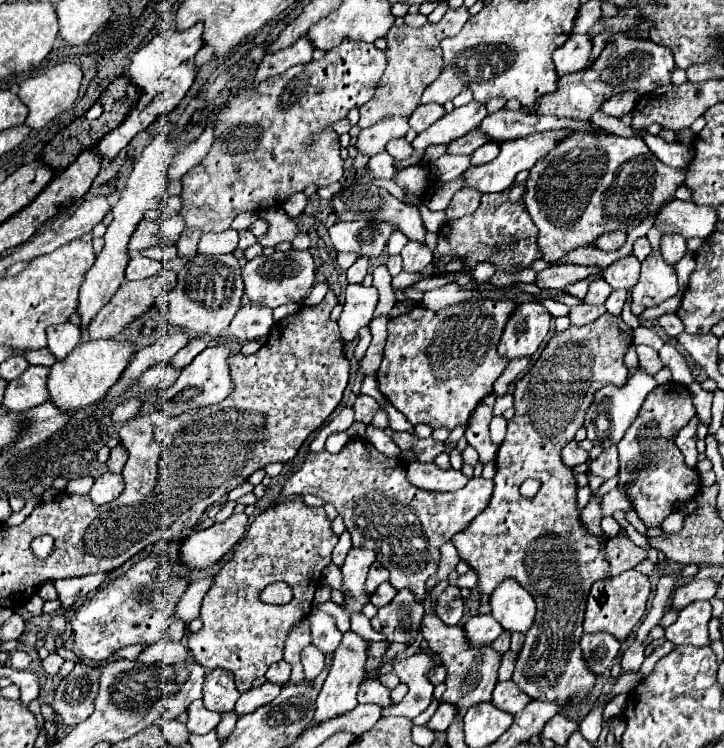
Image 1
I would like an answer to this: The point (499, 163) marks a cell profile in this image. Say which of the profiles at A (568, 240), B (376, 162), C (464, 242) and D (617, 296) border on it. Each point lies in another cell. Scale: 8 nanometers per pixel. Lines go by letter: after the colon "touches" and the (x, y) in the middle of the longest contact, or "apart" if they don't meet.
A: touches (547, 152)
B: apart
C: touches (498, 191)
D: apart

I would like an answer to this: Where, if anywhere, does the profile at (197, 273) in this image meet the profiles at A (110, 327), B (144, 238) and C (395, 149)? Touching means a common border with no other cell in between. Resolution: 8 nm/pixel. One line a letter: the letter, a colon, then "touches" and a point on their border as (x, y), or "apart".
A: touches (174, 285)
B: apart
C: apart

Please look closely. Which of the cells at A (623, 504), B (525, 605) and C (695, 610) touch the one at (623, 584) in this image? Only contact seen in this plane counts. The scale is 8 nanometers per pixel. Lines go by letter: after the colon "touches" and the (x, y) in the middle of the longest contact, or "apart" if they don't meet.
A: apart
B: apart
C: apart

